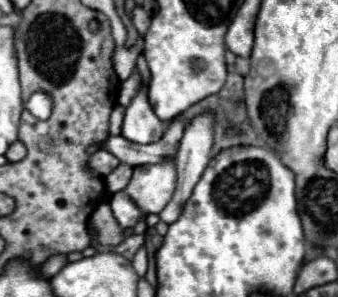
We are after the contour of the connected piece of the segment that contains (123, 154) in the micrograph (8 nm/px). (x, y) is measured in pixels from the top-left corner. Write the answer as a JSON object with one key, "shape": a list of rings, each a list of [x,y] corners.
{"shape":[[[184,116],[172,120],[168,130],[164,132],[162,140],[158,140],[154,144],[134,144],[134,142],[122,138],[122,136],[108,136],[98,146],[102,150],[108,150],[120,162],[126,162],[130,166],[156,164],[158,160],[164,160],[166,156],[174,156],[176,154],[176,146],[178,146],[178,140],[182,138],[184,126],[186,126],[186,118]]]}

